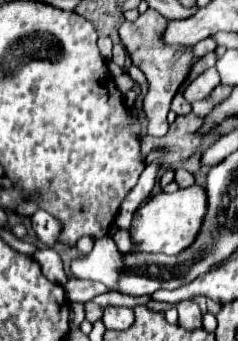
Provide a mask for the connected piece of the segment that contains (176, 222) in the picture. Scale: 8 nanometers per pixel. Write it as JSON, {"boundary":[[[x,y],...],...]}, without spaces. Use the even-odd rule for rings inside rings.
{"boundary":[[[198,184],[190,188],[182,188],[174,194],[158,192],[150,196],[134,214],[134,220],[130,226],[130,236],[132,236],[130,254],[138,254],[138,252],[168,254],[168,256],[180,254],[194,242],[202,226],[204,214],[206,214],[206,192]]]}

